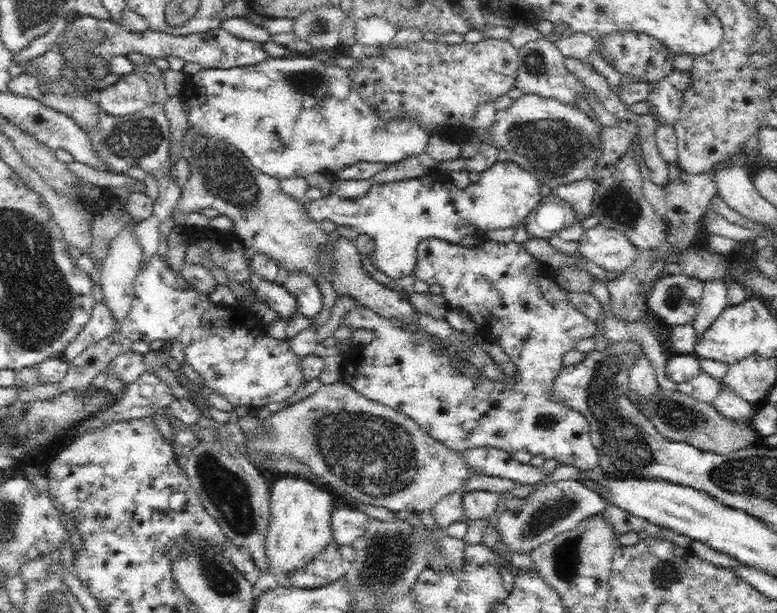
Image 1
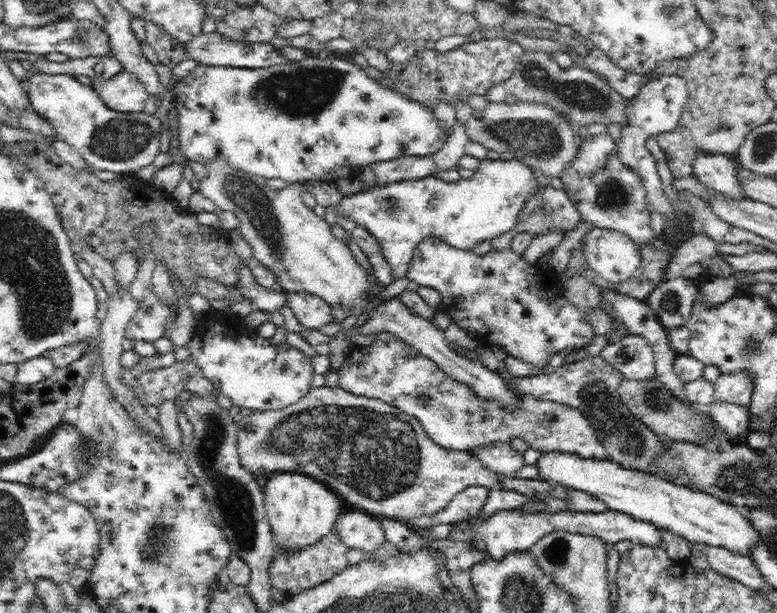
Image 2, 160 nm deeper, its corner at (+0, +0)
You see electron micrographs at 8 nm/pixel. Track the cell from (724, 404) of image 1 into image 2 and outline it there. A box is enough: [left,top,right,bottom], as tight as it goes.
[705,399,752,442]

